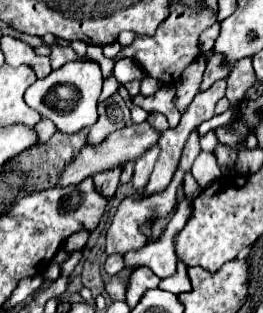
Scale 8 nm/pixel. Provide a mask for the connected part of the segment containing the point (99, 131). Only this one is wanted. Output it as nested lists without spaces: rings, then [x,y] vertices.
[[[114,93],[106,101],[98,103],[98,121],[88,131],[88,137],[86,137],[88,145],[98,145],[110,133],[126,127],[128,121],[130,121],[130,111],[124,99],[118,93]]]

